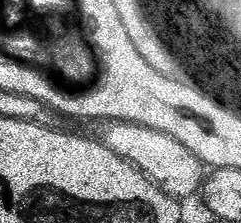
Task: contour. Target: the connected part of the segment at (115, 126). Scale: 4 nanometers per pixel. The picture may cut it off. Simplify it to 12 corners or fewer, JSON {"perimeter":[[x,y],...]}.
{"perimeter":[[111,121],[101,140],[170,197],[199,192],[204,166],[176,139]]}

